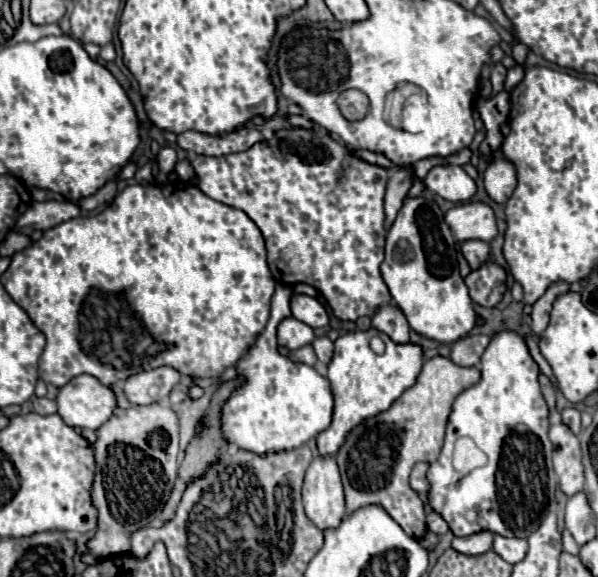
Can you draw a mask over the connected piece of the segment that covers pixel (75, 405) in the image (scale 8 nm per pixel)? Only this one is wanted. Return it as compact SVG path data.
M90 374L72 378L58 392L58 414L68 426L98 430L116 408L116 394Z

